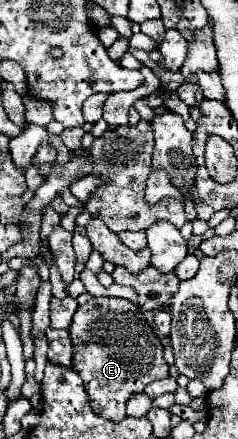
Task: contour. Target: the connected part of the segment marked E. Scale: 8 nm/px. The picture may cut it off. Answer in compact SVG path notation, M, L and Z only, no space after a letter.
M91 297L81 305L69 327L73 343L73 365L83 379L91 399L91 409L109 421L125 417L125 403L131 395L143 393L147 383L169 377L169 365L163 359L163 345L143 319L139 307L127 299Z

